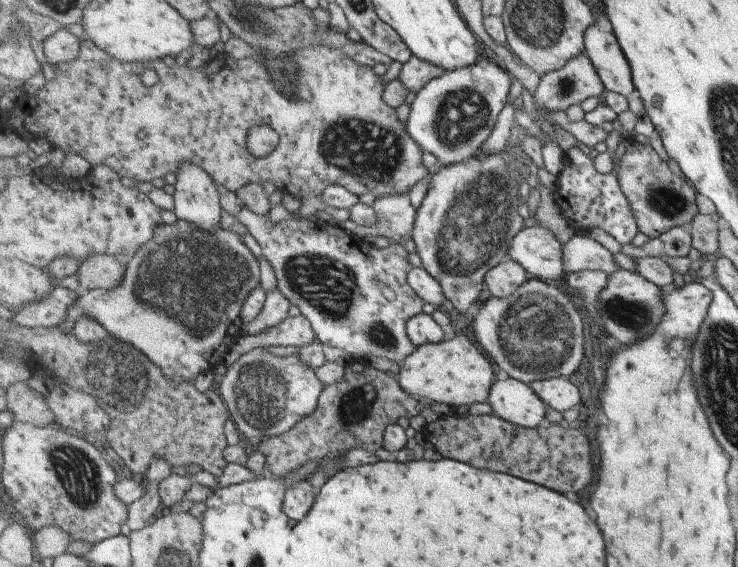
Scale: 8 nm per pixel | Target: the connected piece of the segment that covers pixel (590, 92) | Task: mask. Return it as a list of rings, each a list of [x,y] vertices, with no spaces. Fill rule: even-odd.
[[[586,52],[574,57],[564,68],[545,73],[541,76],[539,84],[532,95],[534,106],[539,118],[536,122],[542,122],[542,118],[553,120],[553,112],[566,111],[573,105],[585,102],[587,98],[598,97],[602,99],[606,87],[596,66],[592,64]]]

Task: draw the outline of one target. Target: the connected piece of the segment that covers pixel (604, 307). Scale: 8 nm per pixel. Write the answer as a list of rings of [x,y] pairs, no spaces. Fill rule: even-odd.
[[[619,269],[609,275],[608,286],[600,293],[600,318],[604,328],[620,344],[631,345],[640,339],[650,336],[665,315],[662,302],[662,292],[659,287],[646,280],[638,273]]]

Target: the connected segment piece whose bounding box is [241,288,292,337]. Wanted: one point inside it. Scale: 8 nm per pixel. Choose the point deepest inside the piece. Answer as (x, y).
(276, 311)

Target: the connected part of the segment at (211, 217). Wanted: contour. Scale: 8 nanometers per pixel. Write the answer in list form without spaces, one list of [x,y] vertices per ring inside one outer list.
[[[185,163],[177,172],[175,210],[178,219],[195,224],[201,231],[213,233],[221,224],[222,208],[215,182],[203,168]]]

